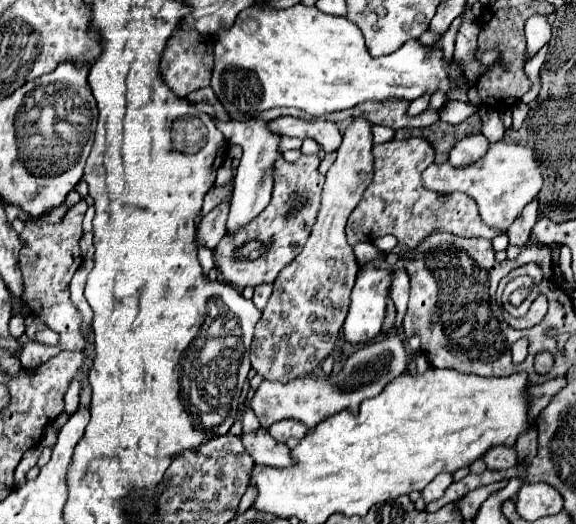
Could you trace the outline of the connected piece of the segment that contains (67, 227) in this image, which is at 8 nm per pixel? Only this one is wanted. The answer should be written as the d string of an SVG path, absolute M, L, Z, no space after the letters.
M82 199L76 203L60 225L52 225L46 221L26 221L24 231L20 233L22 249L20 249L20 269L24 275L24 295L22 303L38 315L52 331L60 335L58 347L62 351L82 351L84 349L84 337L80 333L82 325L82 313L74 307L70 299L70 279L74 277L76 269L82 265L82 255L78 241L82 237L82 219L88 205Z

